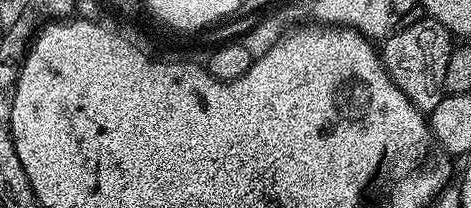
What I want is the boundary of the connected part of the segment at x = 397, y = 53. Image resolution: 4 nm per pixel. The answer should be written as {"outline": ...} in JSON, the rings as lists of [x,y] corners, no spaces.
{"outline":[[[421,17],[415,23],[402,27],[398,32],[385,36],[381,44],[382,64],[392,77],[392,81],[412,101],[417,111],[429,113],[440,105],[443,95],[447,94],[444,73],[448,69],[448,57],[452,50],[452,36],[444,25],[429,17]]]}

